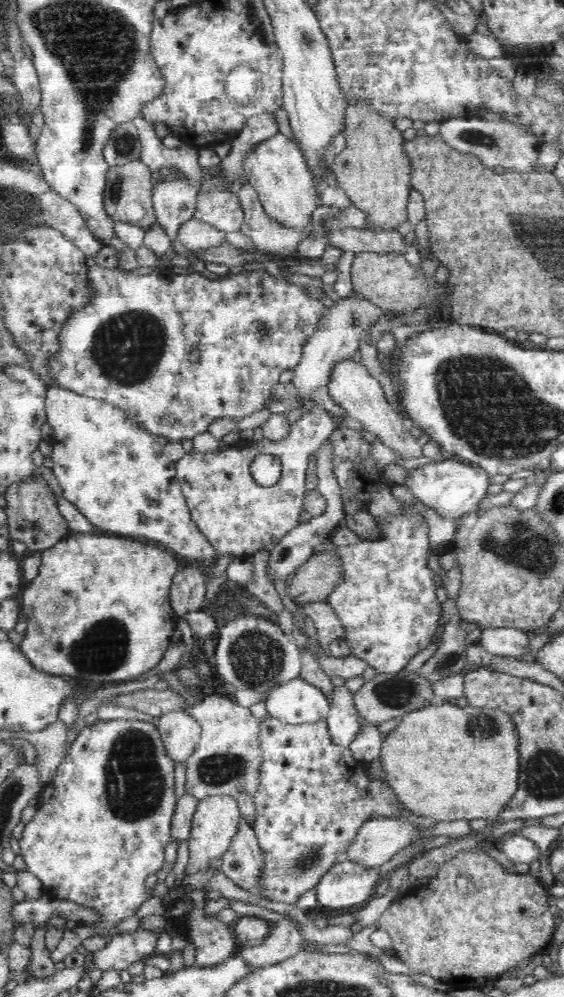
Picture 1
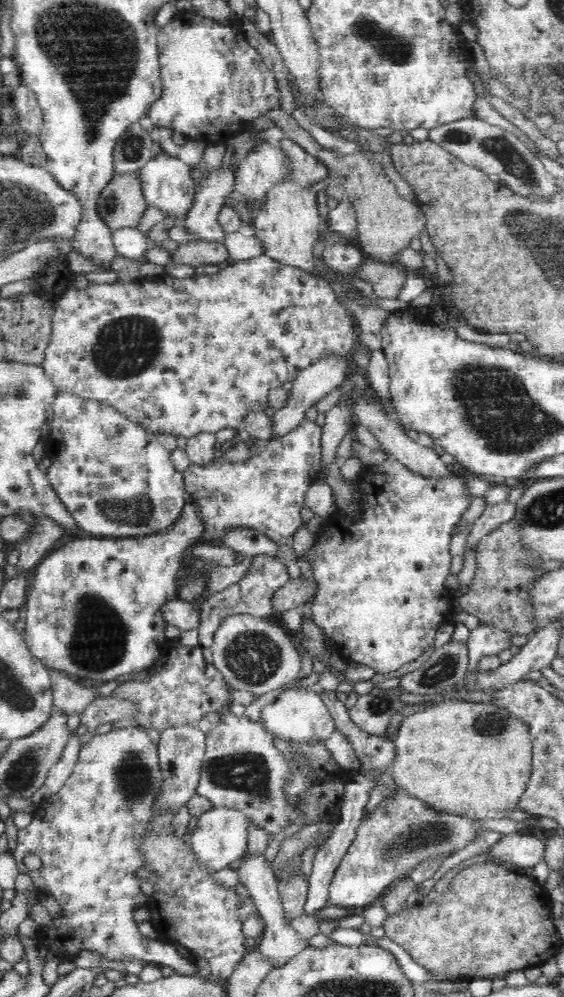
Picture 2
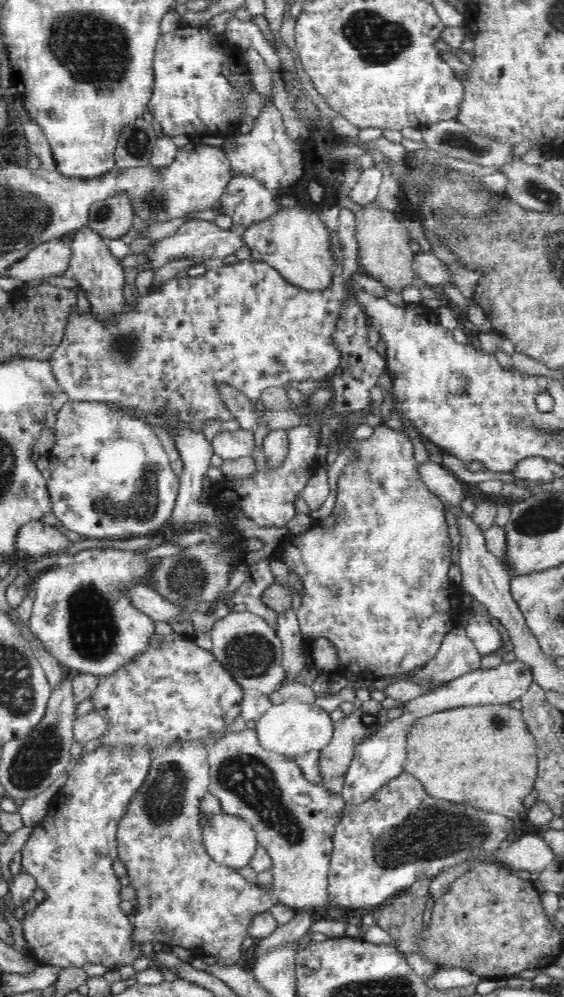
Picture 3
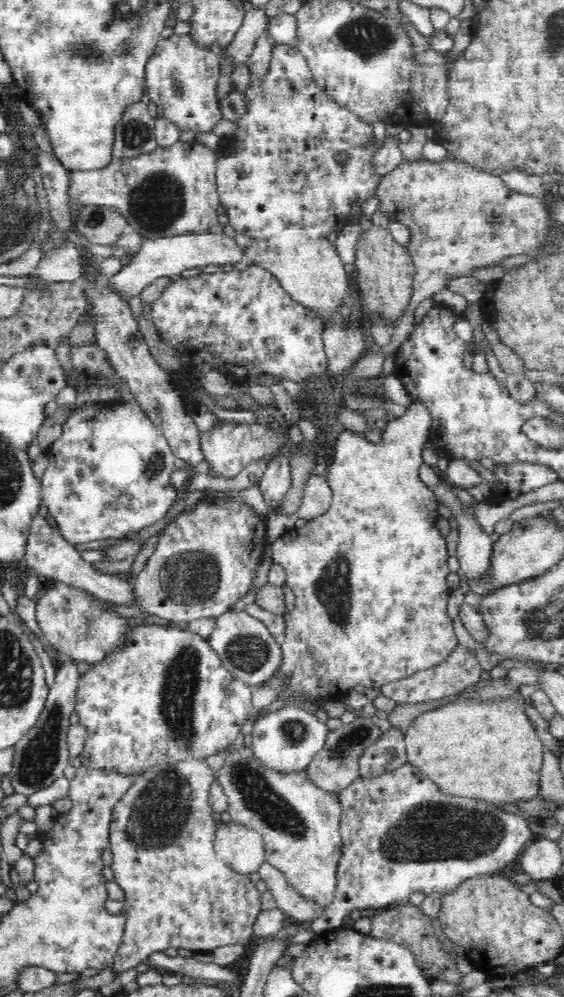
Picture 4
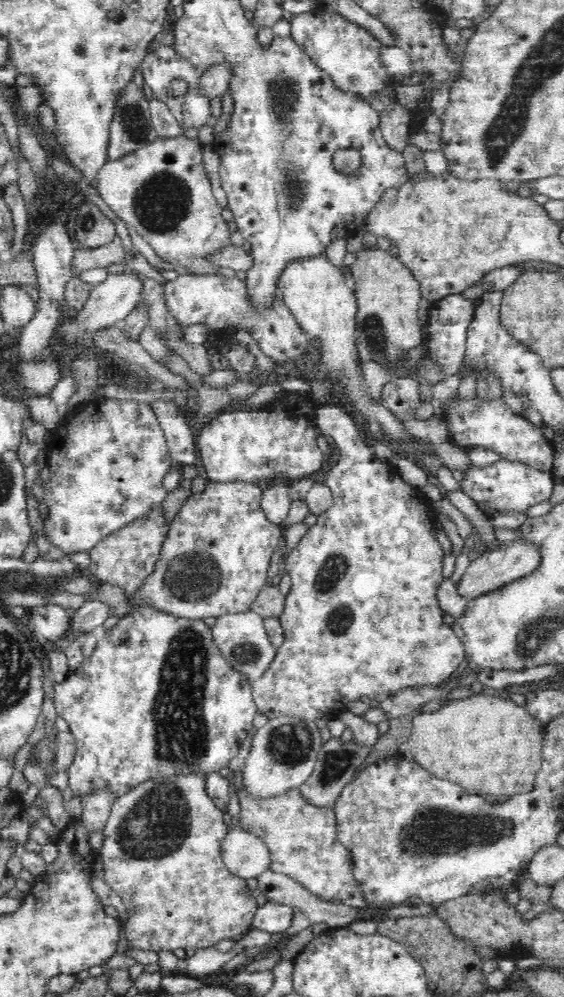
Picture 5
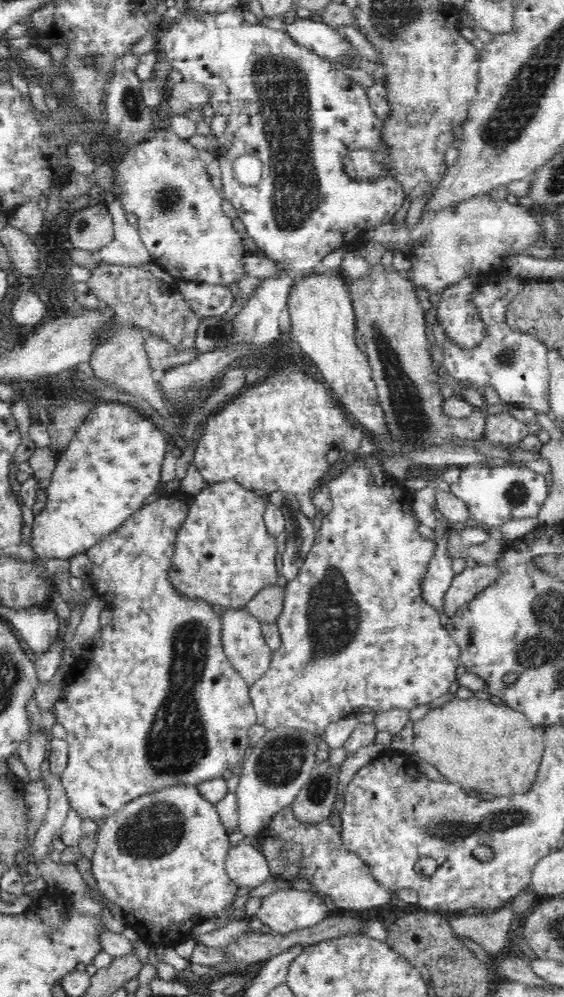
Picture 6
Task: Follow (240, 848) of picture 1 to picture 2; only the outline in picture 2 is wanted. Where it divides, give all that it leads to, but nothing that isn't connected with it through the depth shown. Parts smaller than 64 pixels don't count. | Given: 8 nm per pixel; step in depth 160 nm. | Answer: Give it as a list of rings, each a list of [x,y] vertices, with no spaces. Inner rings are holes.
[[[246,848],[246,852],[242,854],[238,861],[238,866],[235,868],[238,882],[246,888],[248,896],[257,908],[256,913],[262,917],[265,924],[264,933],[256,946],[259,948],[261,954],[267,956],[275,964],[275,968],[280,968],[290,958],[294,958],[296,954],[300,954],[309,945],[306,941],[302,941],[298,937],[298,932],[293,930],[293,927],[284,918],[280,893],[278,892],[279,881],[276,880],[272,864],[268,862],[268,858],[266,858],[264,853],[252,853],[252,851],[248,851]]]

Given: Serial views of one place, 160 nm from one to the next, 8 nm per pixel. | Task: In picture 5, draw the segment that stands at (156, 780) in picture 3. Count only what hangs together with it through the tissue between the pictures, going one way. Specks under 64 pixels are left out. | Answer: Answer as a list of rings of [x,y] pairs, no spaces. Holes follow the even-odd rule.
[[[194,771],[188,774],[158,775],[146,779],[138,786],[132,787],[132,790],[120,795],[112,805],[109,819],[106,826],[104,826],[104,840],[99,856],[104,866],[104,880],[122,897],[127,907],[127,922],[124,932],[126,932],[128,951],[153,951],[158,953],[162,952],[162,950],[173,952],[179,948],[194,948],[196,951],[205,950],[213,948],[222,940],[238,941],[252,929],[254,916],[259,908],[256,903],[256,895],[254,895],[254,891],[248,888],[246,879],[232,874],[222,860],[221,842],[224,840],[229,828],[224,823],[224,819],[222,819],[224,811],[218,808],[212,798],[208,796],[206,776],[207,774],[204,771]]]

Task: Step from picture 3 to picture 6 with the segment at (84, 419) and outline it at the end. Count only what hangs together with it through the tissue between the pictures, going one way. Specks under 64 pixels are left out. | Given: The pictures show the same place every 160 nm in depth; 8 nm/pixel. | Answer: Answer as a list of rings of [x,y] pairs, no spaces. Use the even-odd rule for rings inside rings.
[[[96,401],[95,405],[88,413],[88,416],[81,422],[73,432],[72,438],[69,438],[65,449],[62,454],[58,454],[56,457],[56,466],[52,474],[50,485],[48,486],[48,502],[42,512],[35,516],[32,538],[30,540],[30,546],[37,554],[38,558],[42,560],[44,557],[55,559],[71,559],[78,554],[86,553],[88,549],[92,548],[95,544],[104,541],[105,537],[116,528],[124,525],[124,522],[133,516],[135,512],[140,509],[144,509],[146,506],[146,500],[154,494],[158,488],[158,483],[161,481],[161,471],[163,470],[163,463],[166,460],[166,448],[168,448],[168,442],[164,434],[160,432],[160,428],[156,423],[156,417],[142,416],[134,406],[130,404],[123,404],[118,401]]]

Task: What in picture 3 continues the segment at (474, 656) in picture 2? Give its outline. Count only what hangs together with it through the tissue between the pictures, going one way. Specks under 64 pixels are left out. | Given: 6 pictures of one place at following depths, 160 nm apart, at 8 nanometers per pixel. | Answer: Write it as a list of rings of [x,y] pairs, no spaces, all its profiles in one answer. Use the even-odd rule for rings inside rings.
[[[474,615],[466,620],[464,627],[468,638],[475,644],[481,656],[492,654],[503,646],[502,636],[498,628],[492,626],[490,619],[486,616]]]

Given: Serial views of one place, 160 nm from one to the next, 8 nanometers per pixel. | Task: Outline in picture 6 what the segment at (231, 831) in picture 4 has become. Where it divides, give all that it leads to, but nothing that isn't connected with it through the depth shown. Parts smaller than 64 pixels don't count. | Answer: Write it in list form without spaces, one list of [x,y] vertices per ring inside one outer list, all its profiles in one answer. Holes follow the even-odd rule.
[[[243,839],[228,849],[226,872],[239,887],[254,888],[270,876],[270,865],[266,860],[262,851]]]

